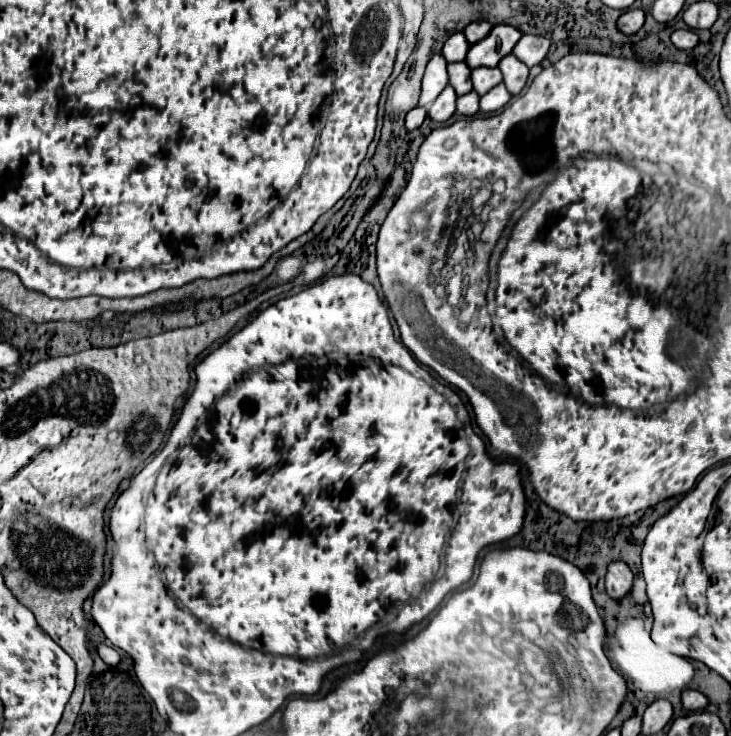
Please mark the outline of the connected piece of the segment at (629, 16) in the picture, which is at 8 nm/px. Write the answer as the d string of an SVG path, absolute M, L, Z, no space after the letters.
M627 10L627 12L623 12L623 14L619 16L617 28L619 28L623 34L631 36L631 34L635 34L635 32L643 26L643 22L645 22L645 12L643 12L643 10Z

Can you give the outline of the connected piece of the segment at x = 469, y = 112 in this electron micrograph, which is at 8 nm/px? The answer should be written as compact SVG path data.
M475 90L463 94L457 98L457 112L461 112L463 116L473 116L479 112L479 94L475 94Z

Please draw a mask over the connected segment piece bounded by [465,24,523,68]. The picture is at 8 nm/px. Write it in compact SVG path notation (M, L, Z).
M499 24L493 26L493 30L489 32L487 38L483 38L481 42L473 44L465 62L471 68L479 68L479 66L497 66L501 58L505 58L507 54L511 54L513 46L519 42L523 34L509 26L509 24Z

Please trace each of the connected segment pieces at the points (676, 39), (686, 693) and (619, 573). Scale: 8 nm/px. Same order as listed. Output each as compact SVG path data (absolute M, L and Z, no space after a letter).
M685 28L685 30L675 30L675 32L671 34L671 42L673 42L677 48L681 48L681 50L691 50L691 48L697 44L697 40L699 40L699 36L695 34L695 30L689 30L689 28Z
M687 688L687 690L683 690L681 698L683 698L683 708L689 712L701 712L707 706L707 696L703 696L699 690Z
M613 562L605 576L605 586L613 600L623 600L633 588L633 572L625 562Z

